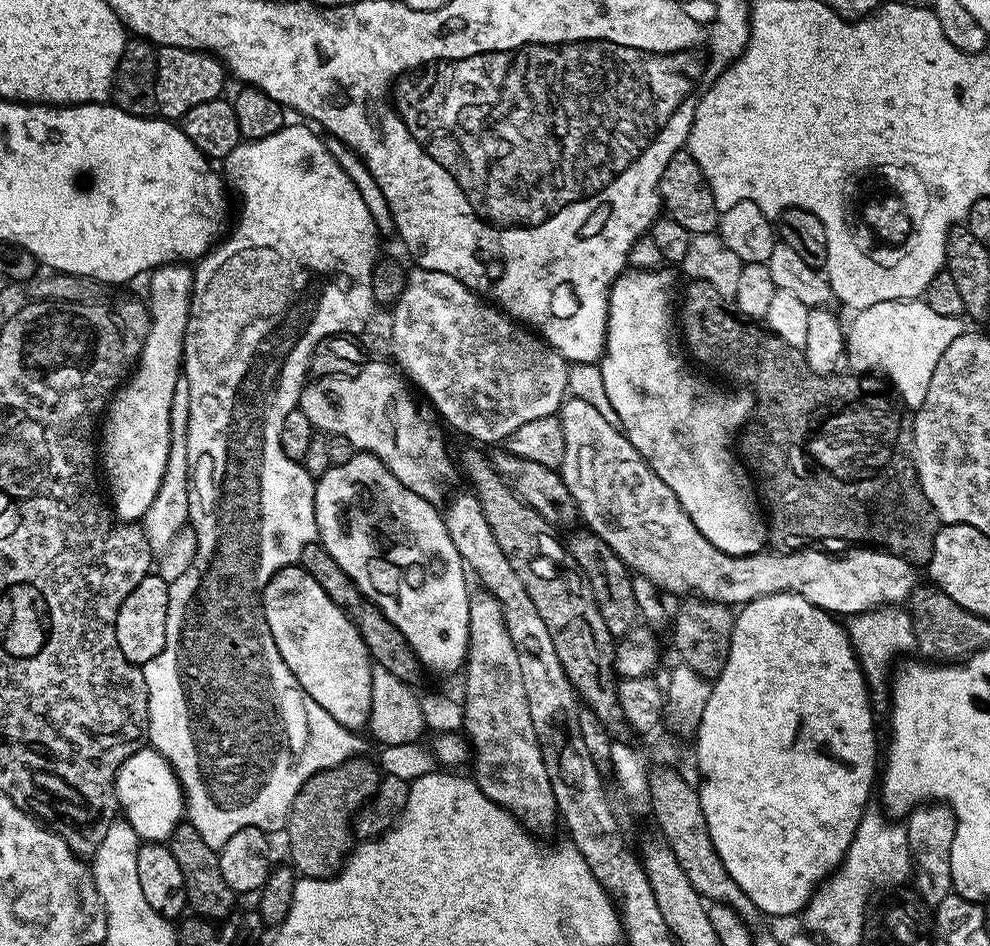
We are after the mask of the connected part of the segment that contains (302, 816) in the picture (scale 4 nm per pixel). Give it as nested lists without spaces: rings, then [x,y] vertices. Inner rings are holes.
[[[357,754],[338,766],[322,770],[298,790],[288,811],[286,831],[288,852],[292,855],[290,864],[301,877],[326,880],[343,868],[354,840],[352,817],[376,793],[382,775],[373,761],[371,764],[364,758]]]

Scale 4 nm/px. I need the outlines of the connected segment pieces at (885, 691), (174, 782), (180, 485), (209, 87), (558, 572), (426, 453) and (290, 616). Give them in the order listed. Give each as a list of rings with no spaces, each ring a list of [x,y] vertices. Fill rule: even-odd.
[[[881,606],[865,612],[853,612],[847,617],[846,627],[852,649],[860,659],[864,681],[868,684],[868,700],[872,703],[872,711],[877,717],[887,717],[892,702],[890,681],[894,675],[894,665],[897,663],[896,656],[902,655],[903,652],[916,652],[916,639],[909,609],[904,606]]]
[[[151,746],[137,747],[132,756],[125,755],[116,770],[116,802],[123,819],[144,842],[168,842],[186,816],[184,789],[168,760]]]
[[[184,379],[176,383],[172,409],[170,410],[170,452],[166,462],[162,484],[158,486],[158,494],[154,494],[154,502],[150,502],[150,510],[146,510],[142,521],[144,537],[153,553],[159,554],[170,544],[174,534],[189,523],[188,518],[188,459],[186,458],[186,434],[188,433],[188,411],[190,410],[190,390]]]
[[[161,47],[156,54],[156,110],[163,119],[179,121],[202,102],[221,99],[226,69],[215,56],[194,48]]]
[[[468,447],[472,448],[466,449],[460,460],[458,456],[459,467],[460,464],[464,467],[464,472],[472,483],[471,491],[482,506],[482,514],[486,514],[486,522],[490,522],[494,542],[502,546],[506,562],[514,566],[514,574],[518,574],[522,586],[526,586],[526,594],[530,594],[542,622],[546,622],[546,630],[550,630],[550,639],[554,642],[558,662],[562,662],[562,670],[566,670],[566,678],[570,678],[577,695],[587,708],[598,714],[602,726],[606,726],[613,737],[629,735],[630,729],[624,720],[616,693],[617,641],[602,618],[590,582],[568,552],[565,541],[556,537],[559,535],[546,522],[546,518],[542,518],[538,510],[526,506],[526,502],[516,497],[514,490],[510,490],[510,486],[506,486],[506,482],[502,482],[502,478],[494,470],[491,459],[480,453],[483,451],[479,447]]]
[[[369,359],[363,366],[358,370],[358,374],[353,376],[317,376],[311,382],[305,383],[300,391],[300,402],[299,407],[302,410],[302,414],[306,414],[306,418],[310,418],[313,429],[320,433],[325,433],[328,436],[345,436],[346,439],[352,444],[353,449],[363,450],[371,452],[373,456],[376,456],[383,462],[384,467],[389,468],[392,471],[392,476],[398,478],[398,482],[402,486],[406,486],[409,492],[418,494],[423,500],[435,501],[436,497],[436,483],[439,480],[444,480],[452,472],[452,464],[454,468],[454,460],[448,457],[448,448],[444,445],[444,436],[436,428],[431,428],[430,425],[424,421],[422,413],[416,409],[416,404],[412,401],[412,396],[408,392],[404,392],[405,381],[402,379],[401,373],[397,371],[391,363],[383,364],[380,360]]]
[[[299,566],[278,570],[278,574],[266,582],[260,605],[266,626],[270,626],[270,634],[274,637],[274,646],[278,646],[282,662],[290,666],[290,674],[298,678],[302,690],[306,690],[306,694],[310,694],[310,698],[314,698],[314,702],[318,702],[318,706],[322,706],[322,710],[326,710],[326,714],[342,726],[363,729],[371,714],[371,670],[374,661],[352,619],[333,602],[326,590],[322,590],[322,586],[318,586],[318,582],[314,582],[314,578],[310,578],[306,569]]]

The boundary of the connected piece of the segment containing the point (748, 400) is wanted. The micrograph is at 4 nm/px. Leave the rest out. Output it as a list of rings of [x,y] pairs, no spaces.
[[[664,266],[625,270],[608,291],[608,329],[604,354],[598,361],[606,395],[610,397],[610,406],[614,406],[614,414],[618,414],[624,437],[642,454],[654,474],[674,490],[682,510],[690,514],[702,538],[706,538],[710,546],[718,546],[722,554],[749,556],[763,552],[770,540],[770,528],[758,503],[753,481],[734,451],[738,433],[753,415],[753,397],[749,393],[720,396],[714,385],[707,384],[684,365],[686,352],[674,319],[674,300],[672,304],[676,276],[667,270],[672,271]]]

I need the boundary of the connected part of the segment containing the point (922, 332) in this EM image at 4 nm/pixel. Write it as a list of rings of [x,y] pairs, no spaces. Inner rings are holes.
[[[923,299],[878,302],[855,313],[852,328],[846,332],[846,360],[856,368],[877,368],[896,383],[903,407],[915,410],[926,402],[930,378],[938,358],[946,354],[946,346],[966,331],[965,321],[959,316],[937,314],[924,304]]]

